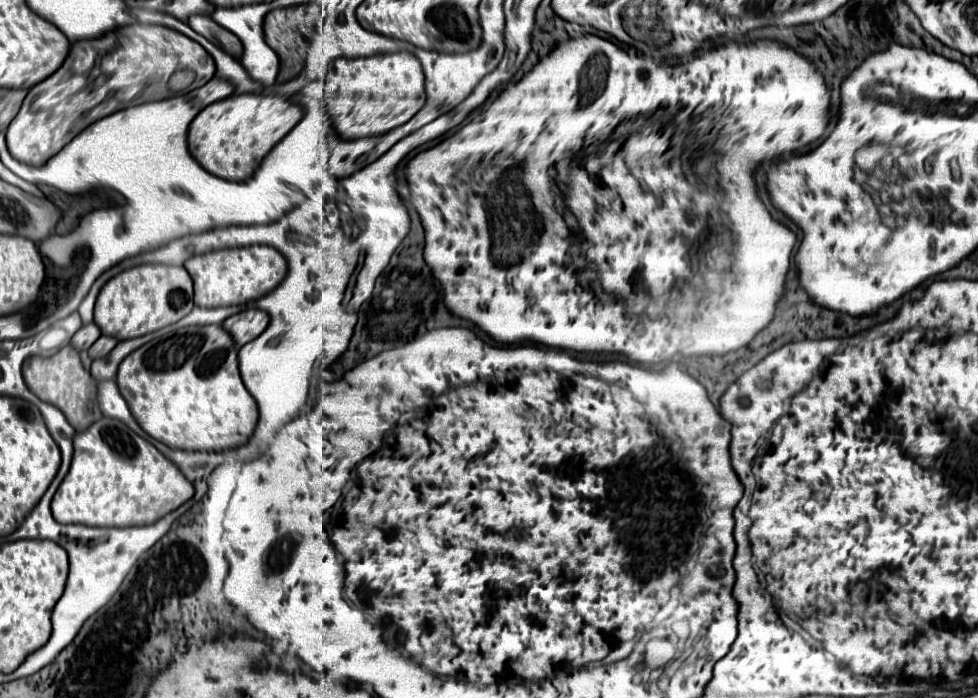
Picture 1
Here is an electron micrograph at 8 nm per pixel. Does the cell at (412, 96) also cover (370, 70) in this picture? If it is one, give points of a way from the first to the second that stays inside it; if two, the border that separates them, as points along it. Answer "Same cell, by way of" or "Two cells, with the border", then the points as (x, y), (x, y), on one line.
Same cell, by way of (401, 81)

